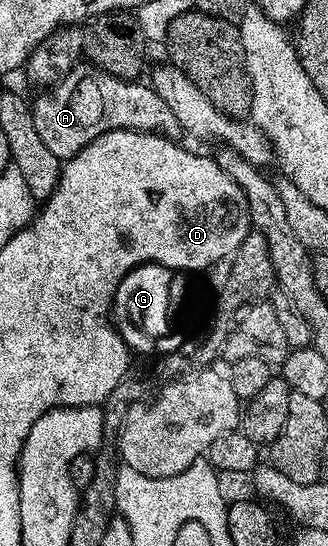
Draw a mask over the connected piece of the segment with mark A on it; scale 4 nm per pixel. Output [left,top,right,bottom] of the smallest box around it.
[31,62,181,162]

